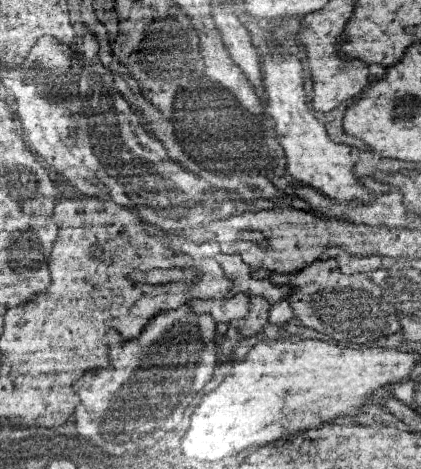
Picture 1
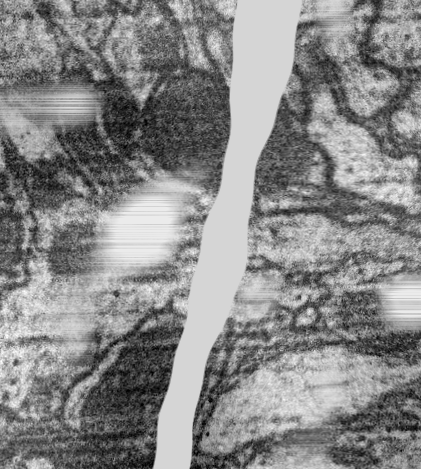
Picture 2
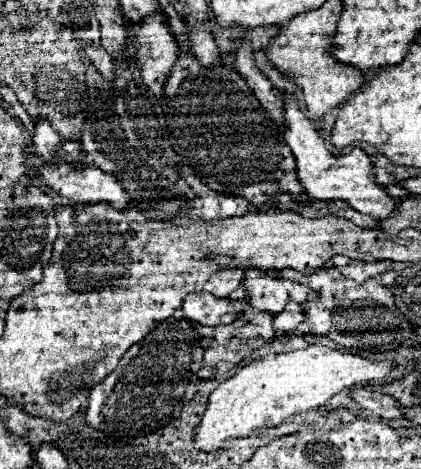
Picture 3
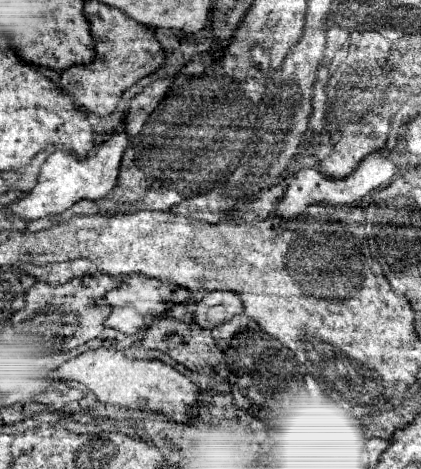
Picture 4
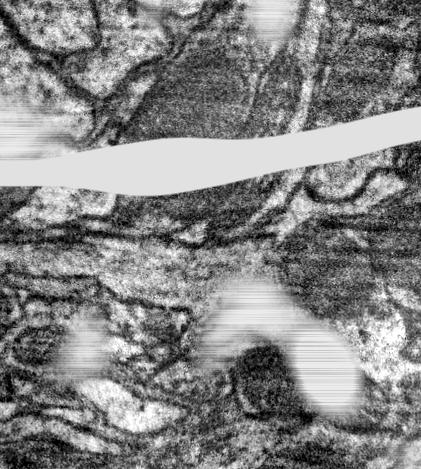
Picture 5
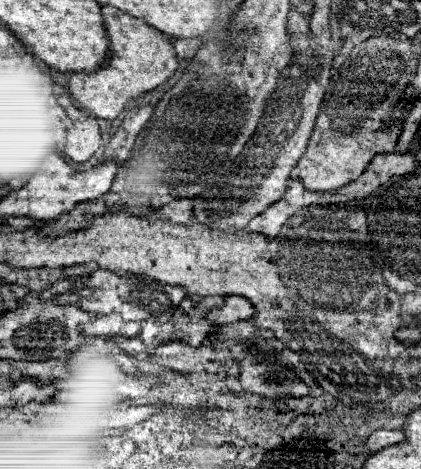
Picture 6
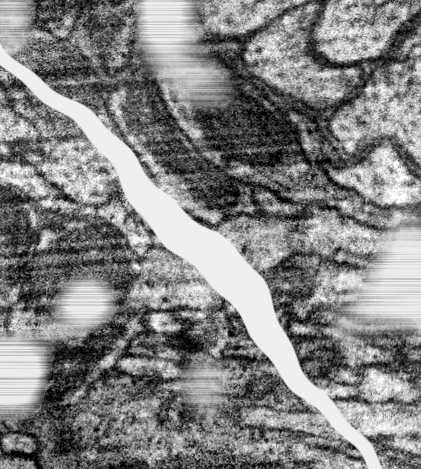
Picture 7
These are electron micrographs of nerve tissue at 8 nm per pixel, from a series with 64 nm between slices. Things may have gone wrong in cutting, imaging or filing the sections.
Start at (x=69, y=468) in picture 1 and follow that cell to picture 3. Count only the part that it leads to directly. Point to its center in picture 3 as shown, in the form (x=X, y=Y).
(x=51, y=459)

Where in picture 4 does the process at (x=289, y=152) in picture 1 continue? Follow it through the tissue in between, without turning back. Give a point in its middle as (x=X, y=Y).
(x=62, y=182)

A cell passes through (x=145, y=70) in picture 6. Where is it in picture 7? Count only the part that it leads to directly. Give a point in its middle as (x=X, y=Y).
(x=279, y=54)

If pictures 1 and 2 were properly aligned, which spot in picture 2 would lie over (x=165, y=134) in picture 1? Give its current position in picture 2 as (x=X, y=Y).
(x=140, y=132)

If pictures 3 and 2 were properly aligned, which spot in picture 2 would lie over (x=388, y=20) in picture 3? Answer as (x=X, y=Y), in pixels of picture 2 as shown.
(x=417, y=23)

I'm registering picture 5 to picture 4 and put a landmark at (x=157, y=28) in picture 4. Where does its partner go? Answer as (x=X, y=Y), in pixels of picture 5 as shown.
(x=155, y=10)

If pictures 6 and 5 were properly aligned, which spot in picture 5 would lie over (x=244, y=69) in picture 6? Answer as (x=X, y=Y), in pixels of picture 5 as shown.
(x=242, y=49)

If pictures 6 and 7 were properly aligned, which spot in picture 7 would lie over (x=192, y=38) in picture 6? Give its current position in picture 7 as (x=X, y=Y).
(x=231, y=35)

